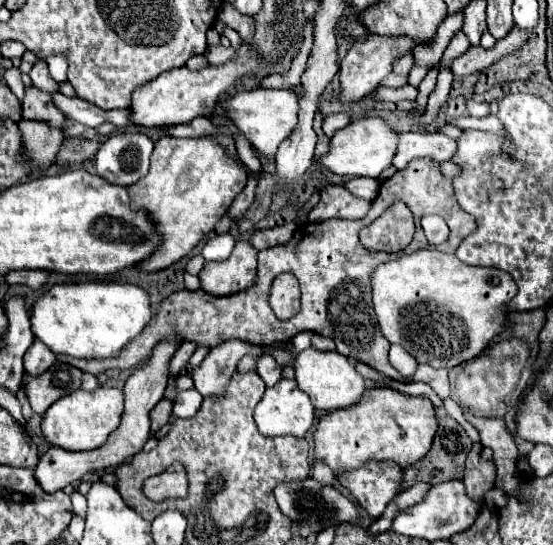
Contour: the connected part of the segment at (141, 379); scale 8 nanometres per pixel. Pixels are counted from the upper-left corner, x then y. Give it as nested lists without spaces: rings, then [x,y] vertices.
[[[170,339],[162,341],[150,361],[136,369],[126,385],[124,385],[124,397],[126,397],[126,403],[124,403],[124,413],[122,413],[122,421],[118,425],[118,429],[108,437],[108,441],[94,449],[94,451],[66,451],[66,449],[60,449],[60,447],[50,447],[50,451],[44,451],[42,457],[40,457],[40,463],[34,471],[40,487],[46,491],[46,493],[54,493],[58,489],[64,489],[66,485],[82,479],[82,475],[90,473],[90,471],[102,471],[102,469],[110,469],[110,467],[116,467],[120,463],[124,463],[128,457],[134,457],[136,453],[142,451],[144,443],[148,441],[150,437],[150,417],[148,413],[154,409],[154,405],[162,399],[164,395],[164,387],[168,383],[168,361],[170,357],[174,355],[174,351],[178,349],[178,345],[170,343]]]

